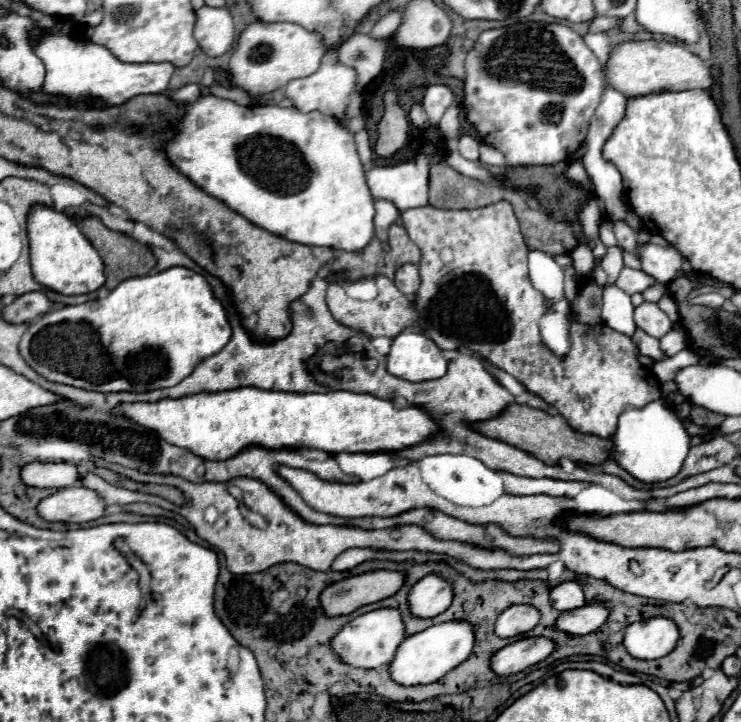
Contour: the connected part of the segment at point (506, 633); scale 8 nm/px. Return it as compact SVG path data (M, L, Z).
M514 604L498 616L494 624L494 632L500 638L514 638L530 632L538 624L538 620L540 620L540 614L534 606Z

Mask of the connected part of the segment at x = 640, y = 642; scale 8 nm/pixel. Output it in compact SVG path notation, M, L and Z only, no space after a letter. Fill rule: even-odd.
M650 618L634 622L624 630L624 648L638 660L656 660L672 652L678 630L668 618Z

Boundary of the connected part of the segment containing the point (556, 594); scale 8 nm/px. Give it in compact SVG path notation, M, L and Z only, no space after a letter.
M562 582L552 588L550 602L558 612L568 612L584 606L584 592L576 582Z

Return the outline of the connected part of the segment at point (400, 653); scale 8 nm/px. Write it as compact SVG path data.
M444 622L426 628L424 632L404 638L398 646L392 662L388 664L390 678L400 686L418 686L440 680L446 672L456 668L464 658L470 656L474 644L474 630L468 622Z

